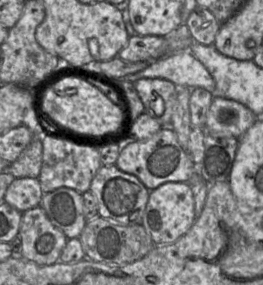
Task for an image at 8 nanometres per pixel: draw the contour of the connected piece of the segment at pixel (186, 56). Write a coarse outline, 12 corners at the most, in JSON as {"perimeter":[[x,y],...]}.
{"perimeter":[[189,50],[171,52],[134,74],[177,87],[205,88],[215,81]]}

